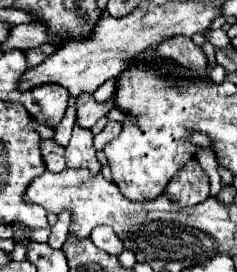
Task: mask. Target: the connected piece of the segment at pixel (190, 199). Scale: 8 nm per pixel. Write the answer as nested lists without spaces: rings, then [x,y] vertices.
[[[193,159],[187,163],[187,167],[181,167],[177,175],[167,185],[165,193],[169,193],[175,201],[179,201],[183,207],[197,205],[209,197],[209,177],[203,171],[199,159]]]

